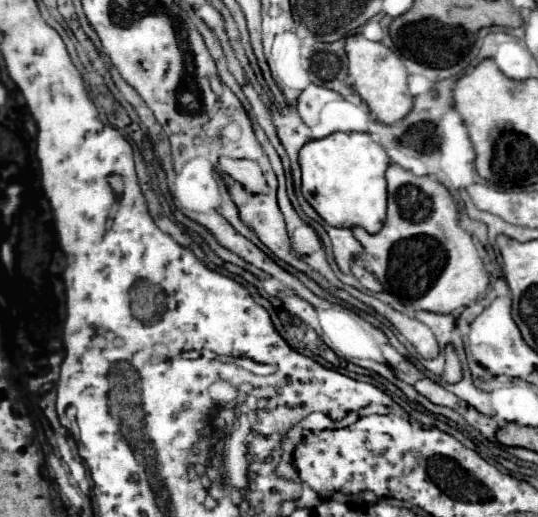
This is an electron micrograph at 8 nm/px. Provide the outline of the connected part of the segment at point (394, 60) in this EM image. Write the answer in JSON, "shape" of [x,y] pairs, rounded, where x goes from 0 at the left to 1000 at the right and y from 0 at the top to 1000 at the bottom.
{"shape":[[[656,66],[645,74],[641,101],[649,112],[652,162],[667,178],[667,186],[678,193],[690,221],[716,240],[730,240],[753,228],[768,209],[768,186],[757,170],[757,135],[745,112],[730,97],[723,97],[716,85],[690,81],[671,66]]]}

